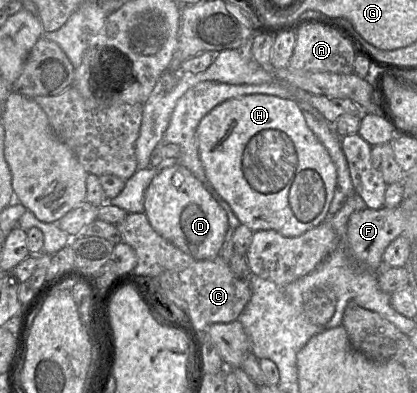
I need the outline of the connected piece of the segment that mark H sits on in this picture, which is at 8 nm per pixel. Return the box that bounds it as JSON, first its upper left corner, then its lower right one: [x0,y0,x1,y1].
[196,94,337,238]

